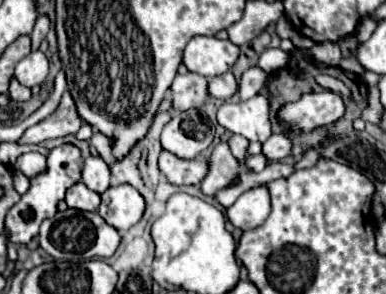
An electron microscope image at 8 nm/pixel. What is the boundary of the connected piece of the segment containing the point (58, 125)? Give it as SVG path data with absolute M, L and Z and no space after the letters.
M65 91L57 111L51 113L41 123L29 127L25 131L25 135L19 139L19 143L43 143L47 139L77 135L81 125L83 125L83 121L79 121L79 115L75 113L75 103L73 103L71 95Z

